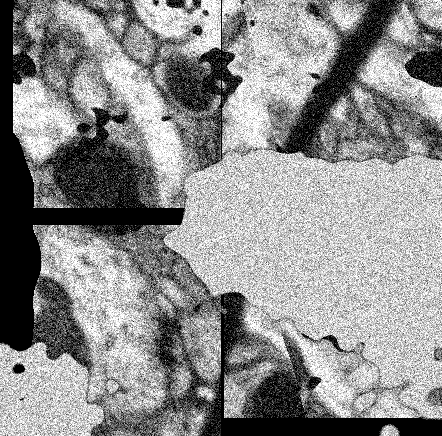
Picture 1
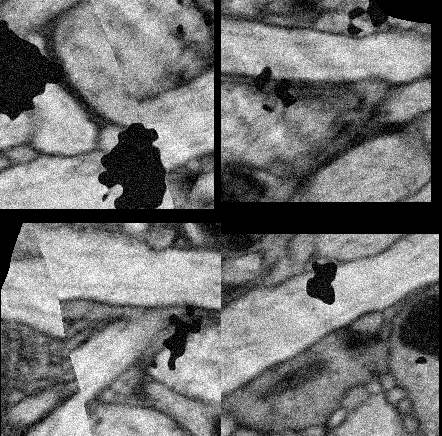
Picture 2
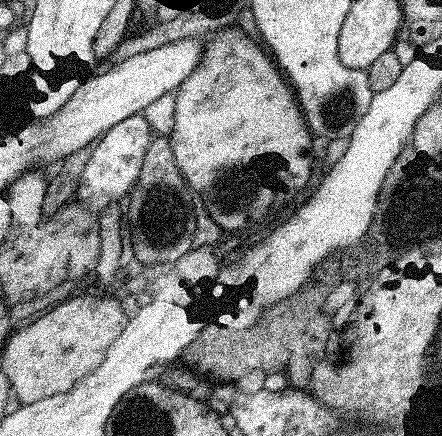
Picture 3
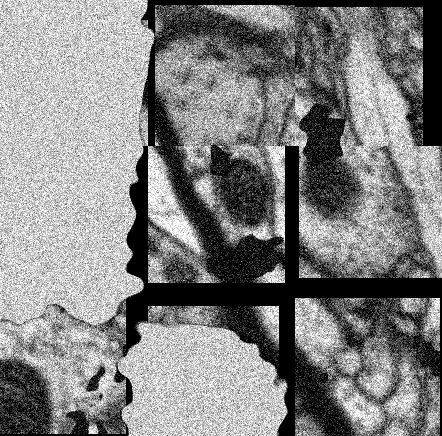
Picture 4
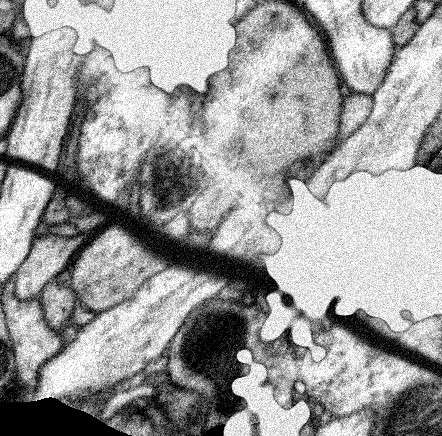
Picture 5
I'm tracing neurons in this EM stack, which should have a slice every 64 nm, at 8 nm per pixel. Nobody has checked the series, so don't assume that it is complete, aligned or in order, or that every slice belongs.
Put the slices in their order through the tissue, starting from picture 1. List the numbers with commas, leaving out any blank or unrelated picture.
1, 3, 5, 2, 4

